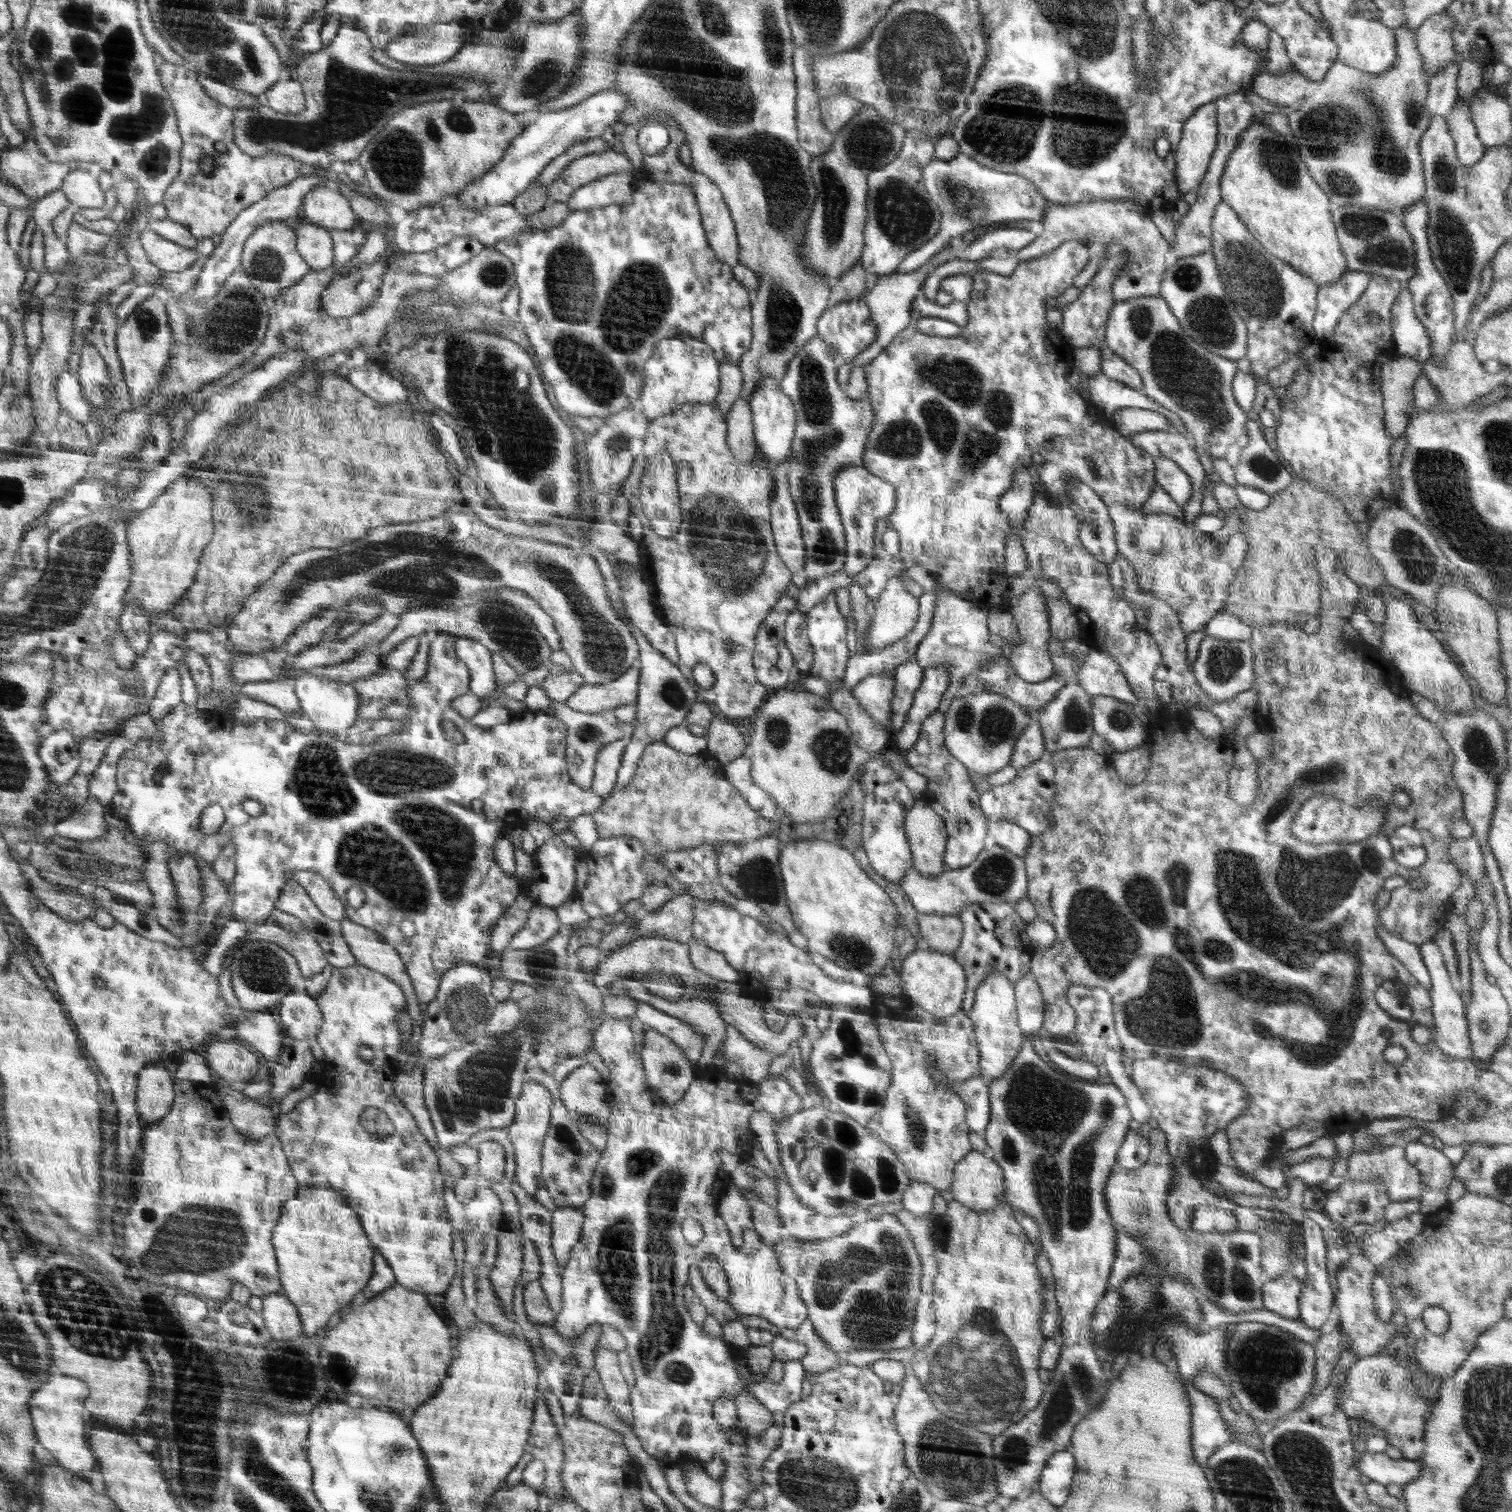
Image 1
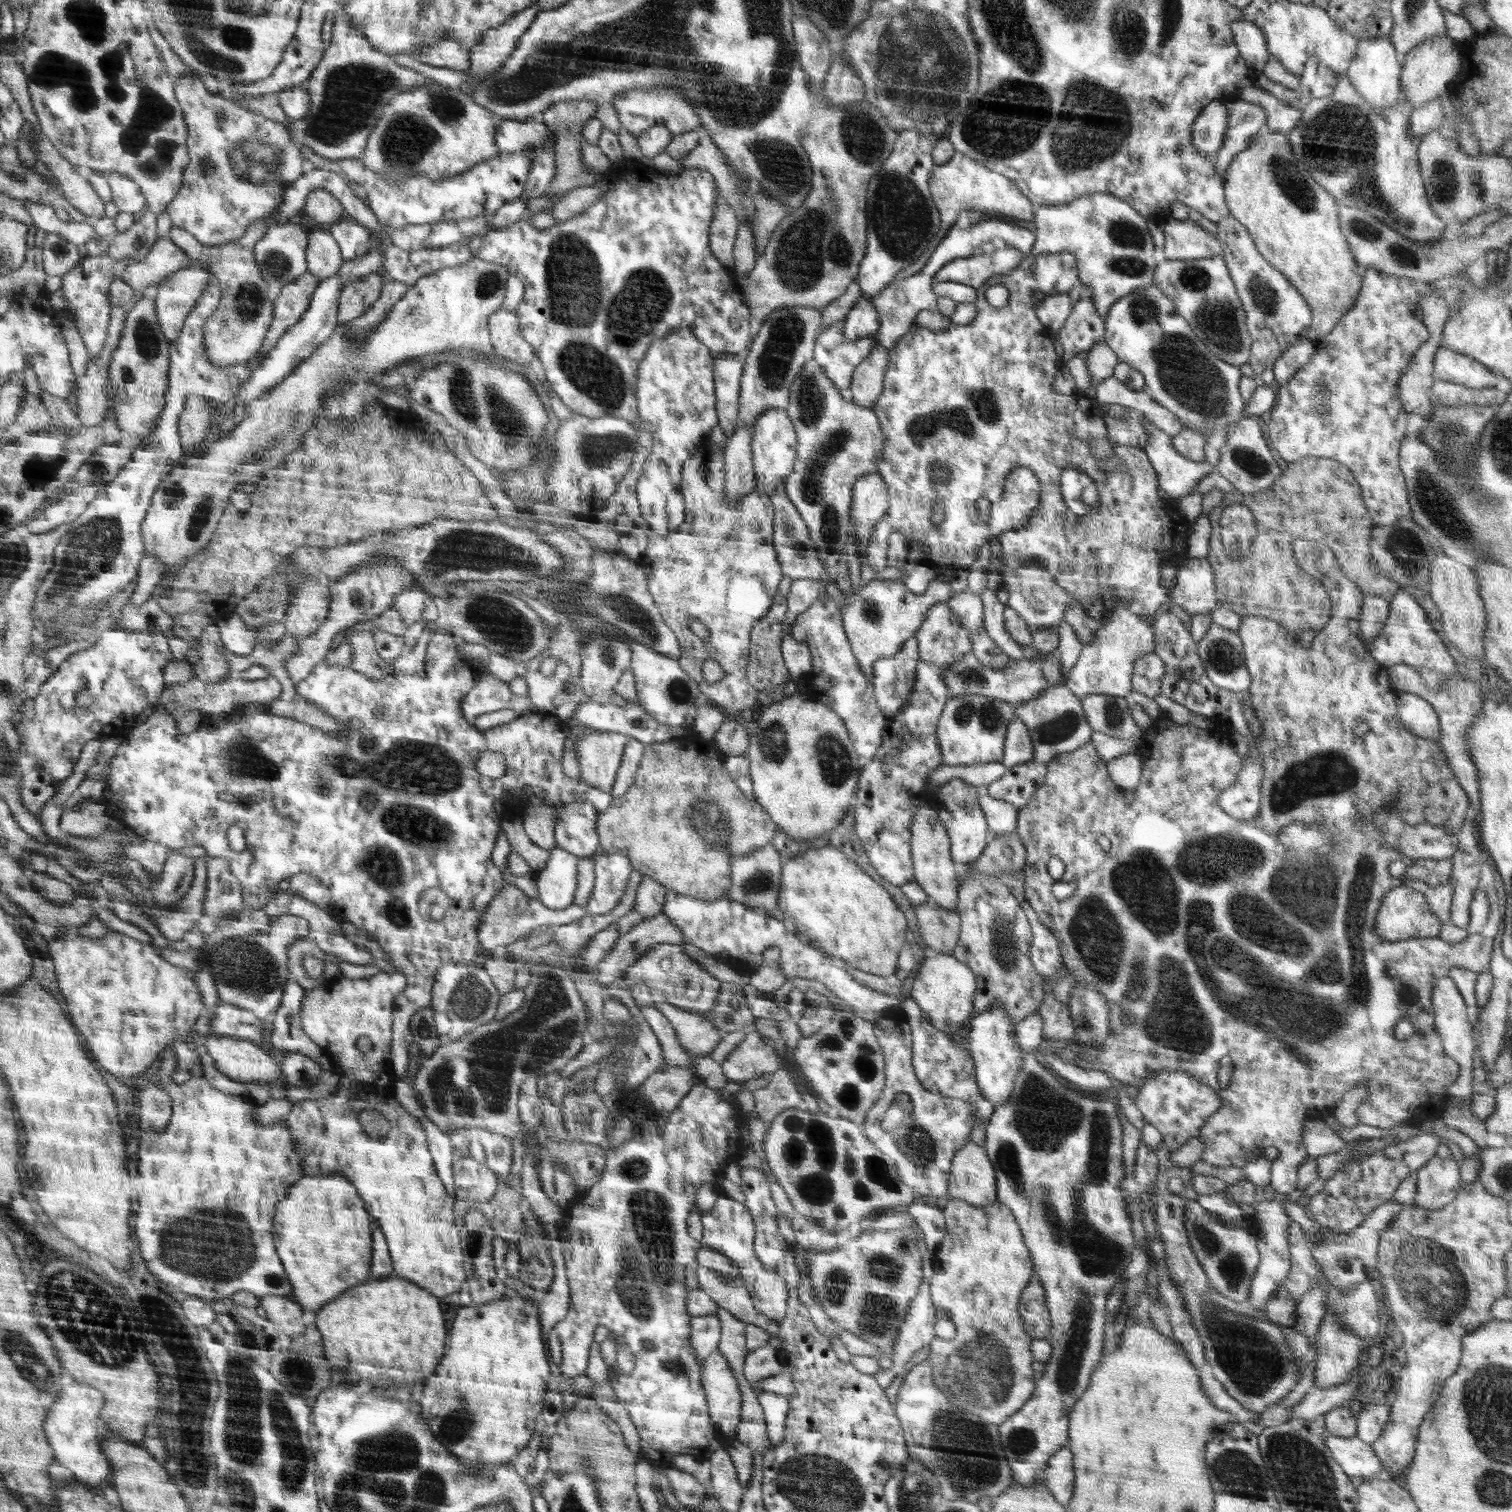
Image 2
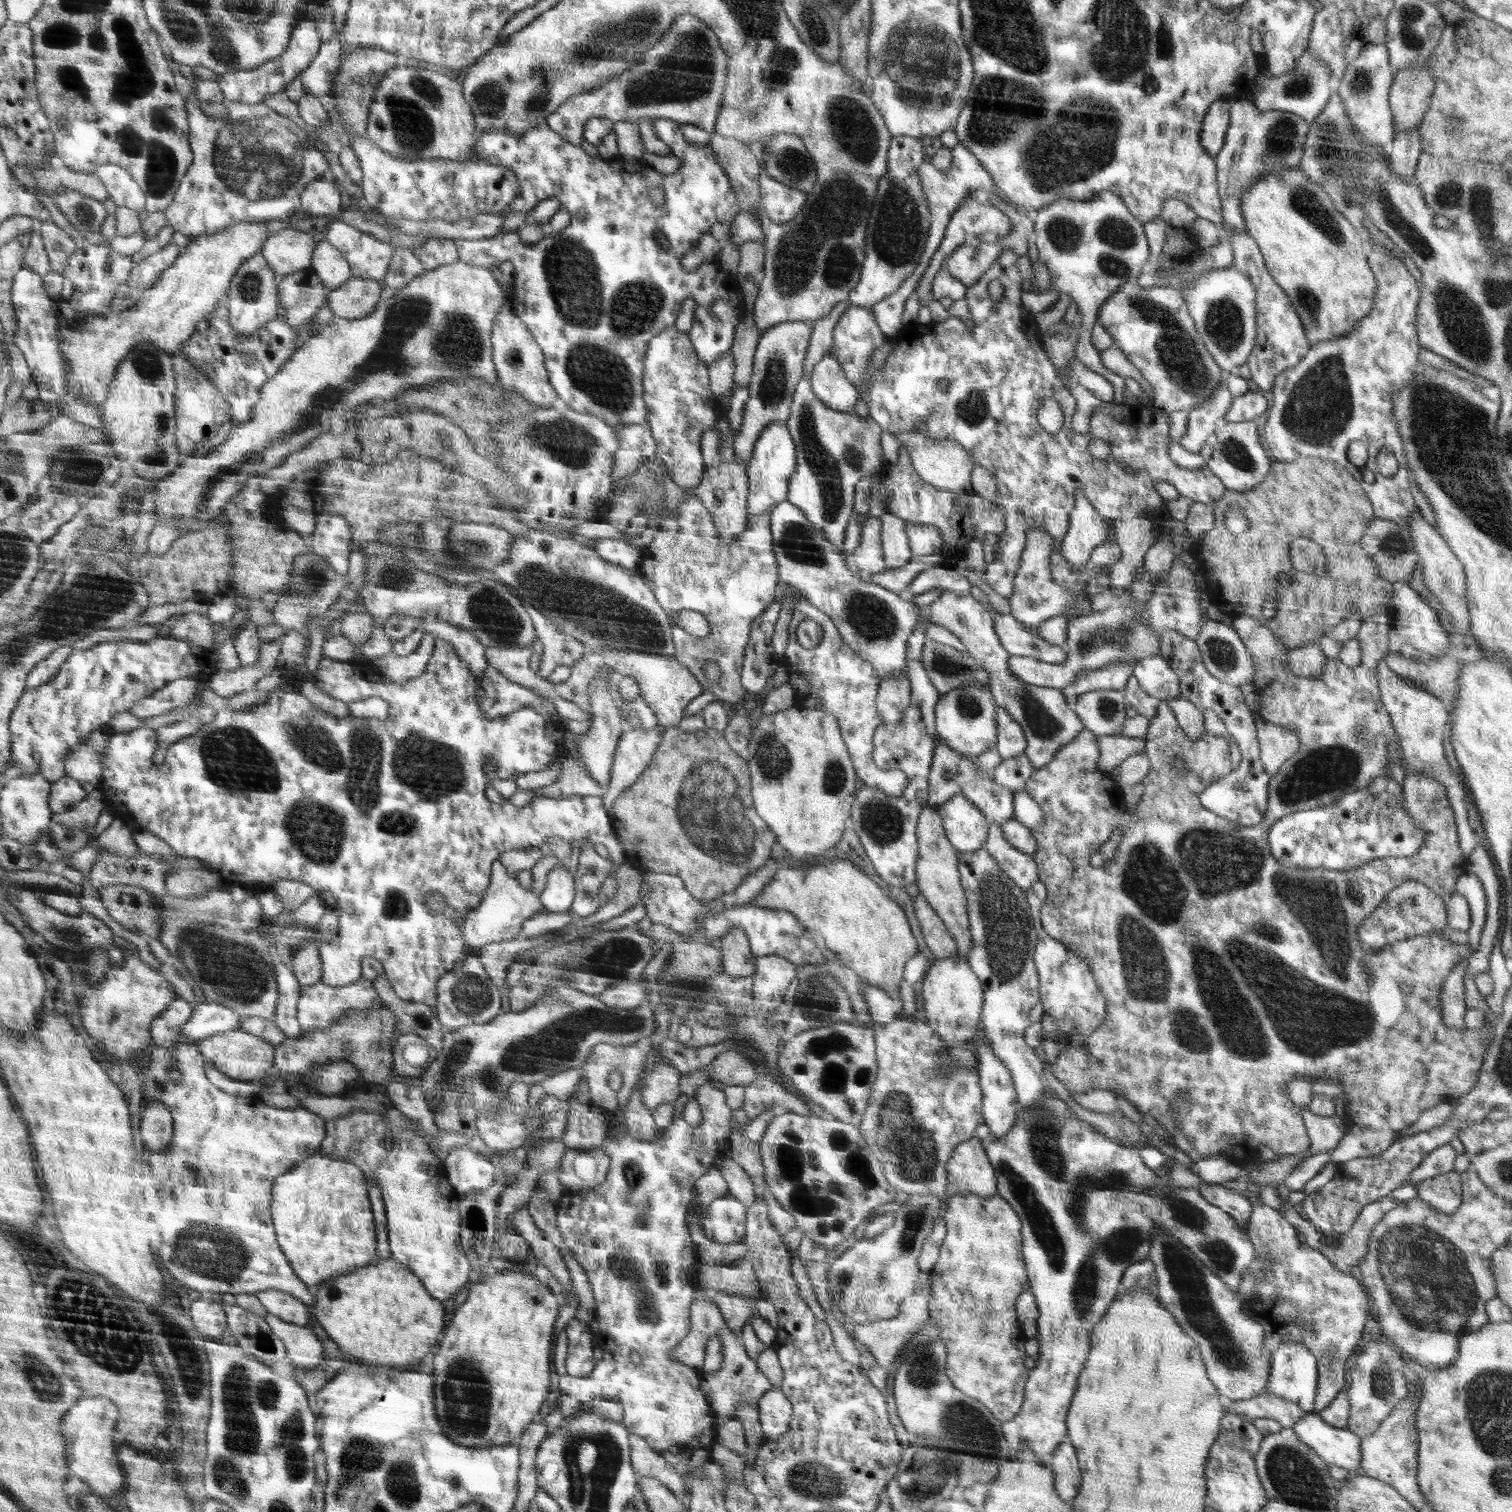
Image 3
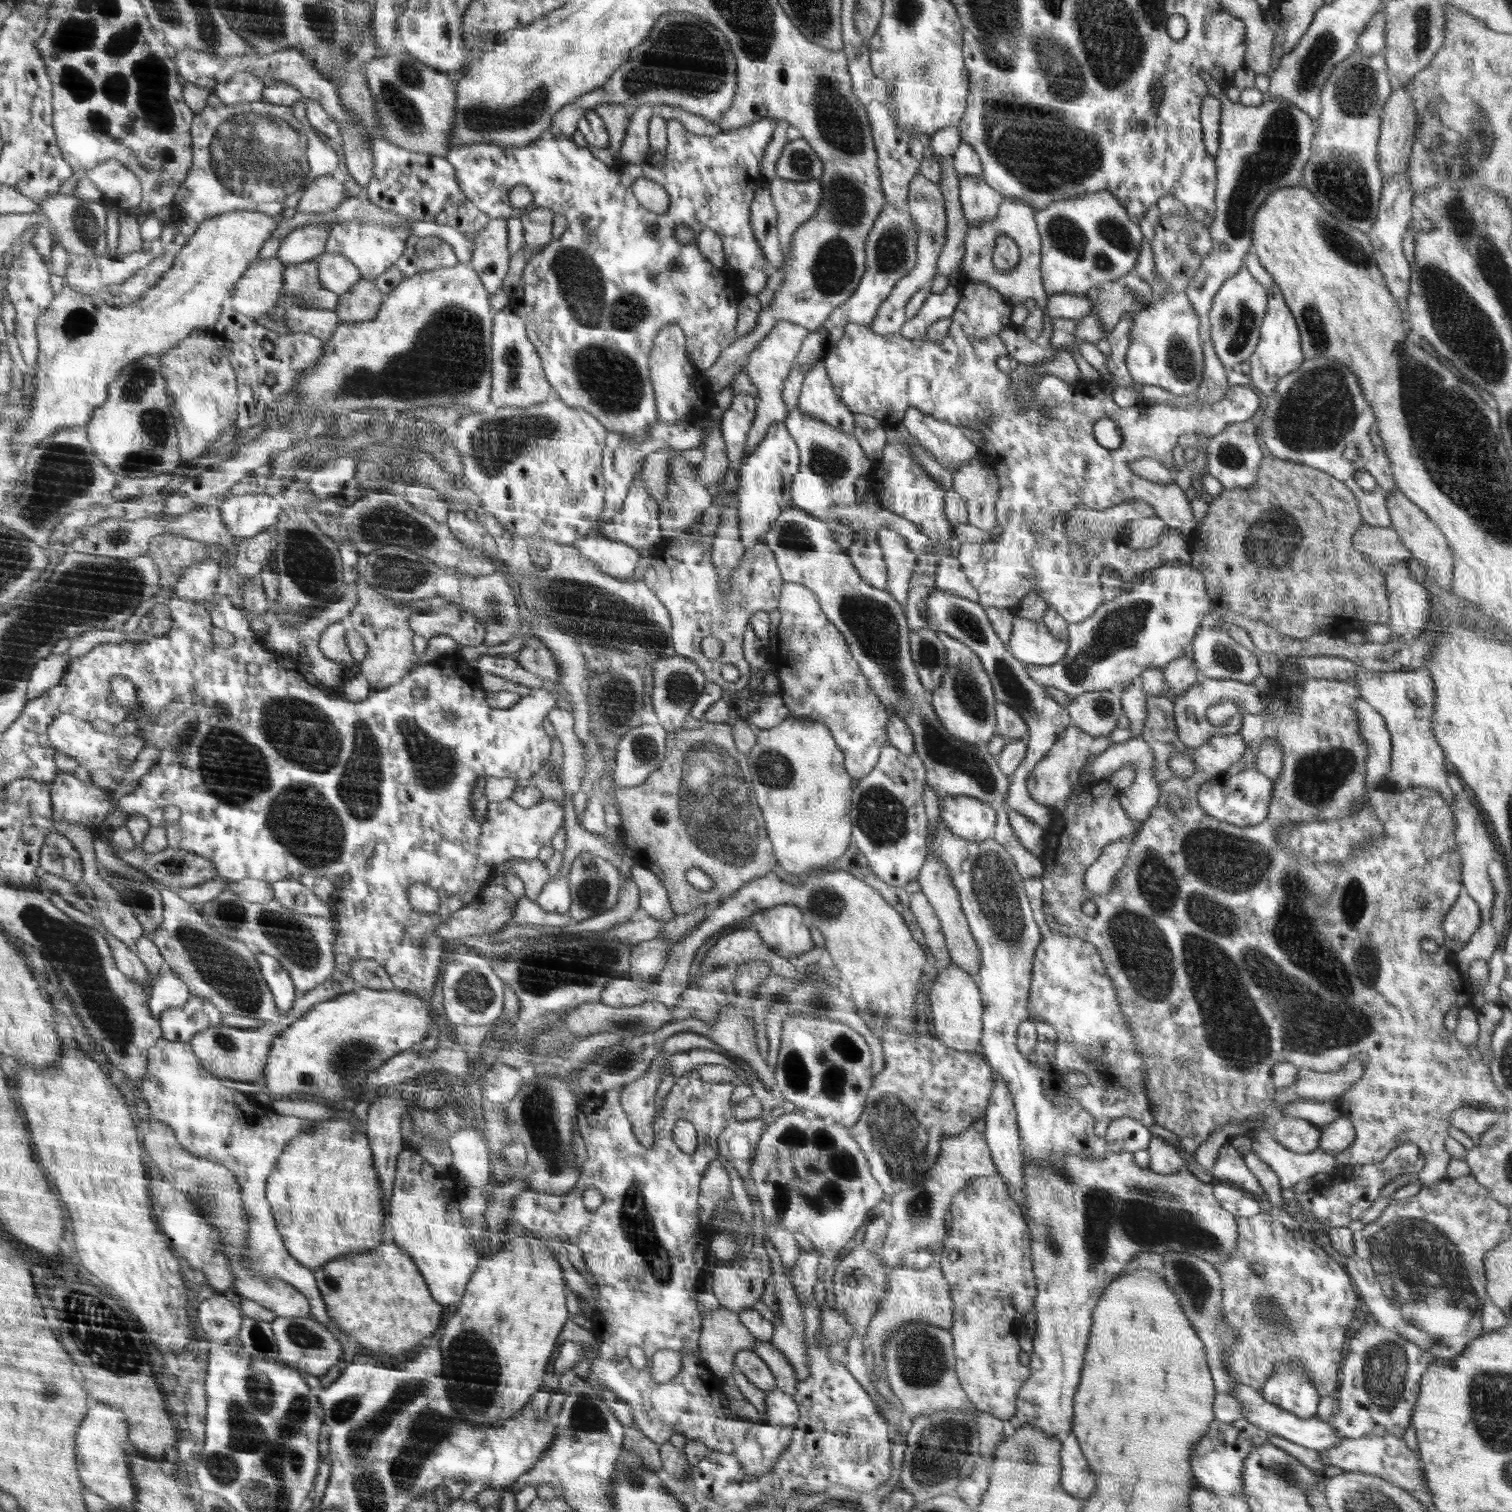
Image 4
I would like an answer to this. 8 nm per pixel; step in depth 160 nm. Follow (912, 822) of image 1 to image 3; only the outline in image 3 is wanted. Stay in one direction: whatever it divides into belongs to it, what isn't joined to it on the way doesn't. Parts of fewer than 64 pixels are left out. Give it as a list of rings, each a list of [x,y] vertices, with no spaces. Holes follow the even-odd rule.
[[[926,806],[922,809],[917,820],[918,858],[915,875],[919,894],[936,911],[941,921],[946,925],[957,944],[958,955],[967,958],[967,952],[972,948],[969,918],[967,915],[966,897],[959,879],[957,864],[959,863],[957,851],[947,839],[946,831],[940,815],[935,807]]]

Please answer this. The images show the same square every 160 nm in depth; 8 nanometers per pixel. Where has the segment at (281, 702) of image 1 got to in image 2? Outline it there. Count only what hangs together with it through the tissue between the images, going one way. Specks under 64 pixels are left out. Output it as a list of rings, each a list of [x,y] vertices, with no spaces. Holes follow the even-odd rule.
[[[255,664],[238,674],[235,673],[235,676],[227,674],[227,676],[225,676],[222,681],[218,681],[218,683],[212,683],[210,685],[204,684],[195,676],[194,679],[188,679],[186,683],[178,683],[178,685],[164,688],[163,692],[164,696],[166,696],[166,698],[162,698],[163,705],[173,700],[174,702],[183,704],[182,706],[189,710],[196,709],[206,714],[209,713],[209,716],[215,720],[230,713],[238,704],[248,702],[267,704],[274,702],[280,697],[282,690],[278,680],[269,675],[267,668]]]

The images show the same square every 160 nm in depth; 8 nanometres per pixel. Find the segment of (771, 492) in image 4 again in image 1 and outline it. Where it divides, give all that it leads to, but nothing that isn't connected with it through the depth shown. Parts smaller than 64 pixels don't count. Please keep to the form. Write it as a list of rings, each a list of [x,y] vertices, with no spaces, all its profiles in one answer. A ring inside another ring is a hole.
[[[766,377],[752,391],[747,400],[753,414],[753,427],[757,450],[772,465],[786,461],[790,456],[792,441],[795,435],[796,411],[794,403],[784,394],[781,385],[774,377]]]

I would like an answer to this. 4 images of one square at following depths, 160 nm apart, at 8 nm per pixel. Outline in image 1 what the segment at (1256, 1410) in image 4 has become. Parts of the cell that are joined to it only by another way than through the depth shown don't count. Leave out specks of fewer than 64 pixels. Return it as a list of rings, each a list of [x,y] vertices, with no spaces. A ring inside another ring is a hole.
[[[1382,1452],[1359,1453],[1355,1467],[1364,1475],[1365,1480],[1380,1484],[1400,1484],[1402,1486],[1416,1480],[1421,1473],[1421,1462],[1414,1459],[1394,1460]]]

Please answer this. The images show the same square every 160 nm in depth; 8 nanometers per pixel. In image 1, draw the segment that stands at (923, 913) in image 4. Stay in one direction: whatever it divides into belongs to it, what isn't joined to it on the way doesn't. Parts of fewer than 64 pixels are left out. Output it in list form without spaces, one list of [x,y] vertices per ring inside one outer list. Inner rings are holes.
[[[919,913],[919,933],[932,950],[952,955],[963,937],[963,924],[958,916]]]

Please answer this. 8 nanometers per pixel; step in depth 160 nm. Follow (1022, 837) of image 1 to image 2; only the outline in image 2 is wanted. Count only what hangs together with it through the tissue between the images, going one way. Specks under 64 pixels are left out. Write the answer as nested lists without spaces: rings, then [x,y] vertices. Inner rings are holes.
[[[985,787],[980,789],[979,803],[991,835],[1016,832],[1019,809],[1013,804],[992,798]]]

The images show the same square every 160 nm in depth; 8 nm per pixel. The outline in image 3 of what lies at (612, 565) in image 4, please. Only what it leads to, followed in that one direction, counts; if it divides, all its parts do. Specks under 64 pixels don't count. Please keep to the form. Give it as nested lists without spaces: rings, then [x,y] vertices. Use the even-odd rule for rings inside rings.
[[[606,538],[596,540],[592,550],[614,566],[623,567],[626,570],[637,571],[642,565],[643,548],[632,546],[626,538]]]

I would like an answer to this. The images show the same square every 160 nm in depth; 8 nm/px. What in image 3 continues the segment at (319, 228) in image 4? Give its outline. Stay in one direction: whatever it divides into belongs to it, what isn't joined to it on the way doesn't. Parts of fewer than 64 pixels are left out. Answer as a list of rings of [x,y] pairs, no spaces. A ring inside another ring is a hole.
[[[292,228],[273,232],[260,253],[278,279],[310,268],[318,242],[310,233]]]

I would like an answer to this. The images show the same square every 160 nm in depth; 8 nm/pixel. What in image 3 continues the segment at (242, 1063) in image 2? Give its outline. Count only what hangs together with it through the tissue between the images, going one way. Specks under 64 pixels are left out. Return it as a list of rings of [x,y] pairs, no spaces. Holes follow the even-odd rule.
[[[239,1029],[219,1033],[194,1043],[198,1046],[200,1054],[213,1062],[216,1070],[232,1079],[258,1083],[261,1078],[266,1078],[275,1066],[276,1047],[258,1036],[247,1034]]]

